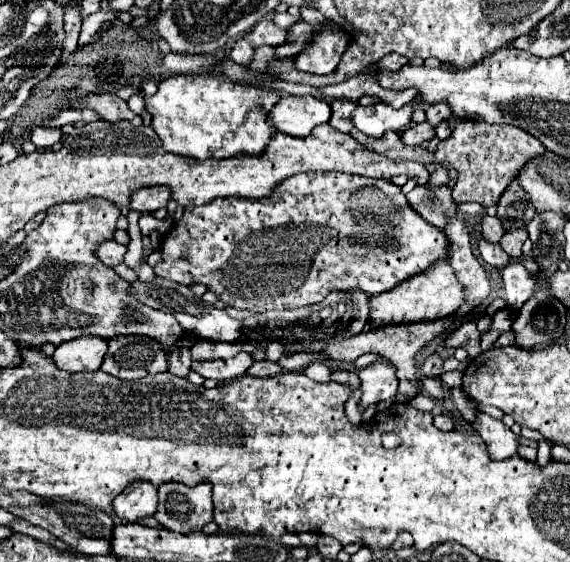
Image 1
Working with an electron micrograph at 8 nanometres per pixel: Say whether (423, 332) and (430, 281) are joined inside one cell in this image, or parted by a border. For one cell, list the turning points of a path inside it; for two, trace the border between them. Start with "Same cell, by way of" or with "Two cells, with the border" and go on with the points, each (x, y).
Two cells, with the border (368, 329), (377, 330), (383, 326), (399, 326), (407, 325), (408, 323), (423, 323), (437, 321), (438, 319), (445, 319), (450, 315), (455, 315)

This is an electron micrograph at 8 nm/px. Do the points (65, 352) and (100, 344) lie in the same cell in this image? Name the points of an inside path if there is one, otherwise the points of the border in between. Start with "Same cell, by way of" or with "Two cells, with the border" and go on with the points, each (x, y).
Same cell, by way of (83, 352)

